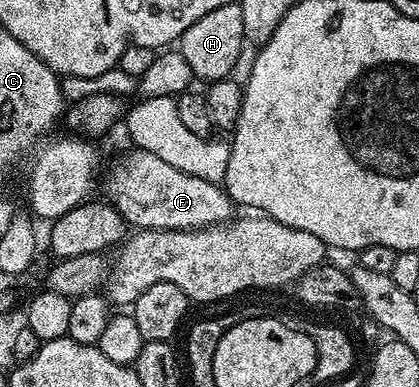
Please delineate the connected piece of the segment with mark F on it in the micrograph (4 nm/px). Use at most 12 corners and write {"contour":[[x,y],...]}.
{"contour":[[131,148],[107,174],[128,227],[197,230],[232,217],[220,183]]}

